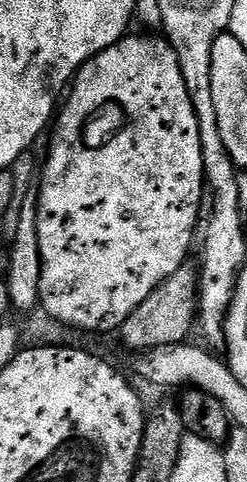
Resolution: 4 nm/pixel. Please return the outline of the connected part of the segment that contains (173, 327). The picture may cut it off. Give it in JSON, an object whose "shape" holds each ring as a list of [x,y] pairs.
{"shape":[[[184,266],[172,274],[132,314],[120,329],[121,335],[126,335],[126,344],[137,350],[149,350],[151,348],[163,348],[169,344],[180,344],[191,339],[190,331],[195,331],[198,319],[198,274],[197,267]]]}

